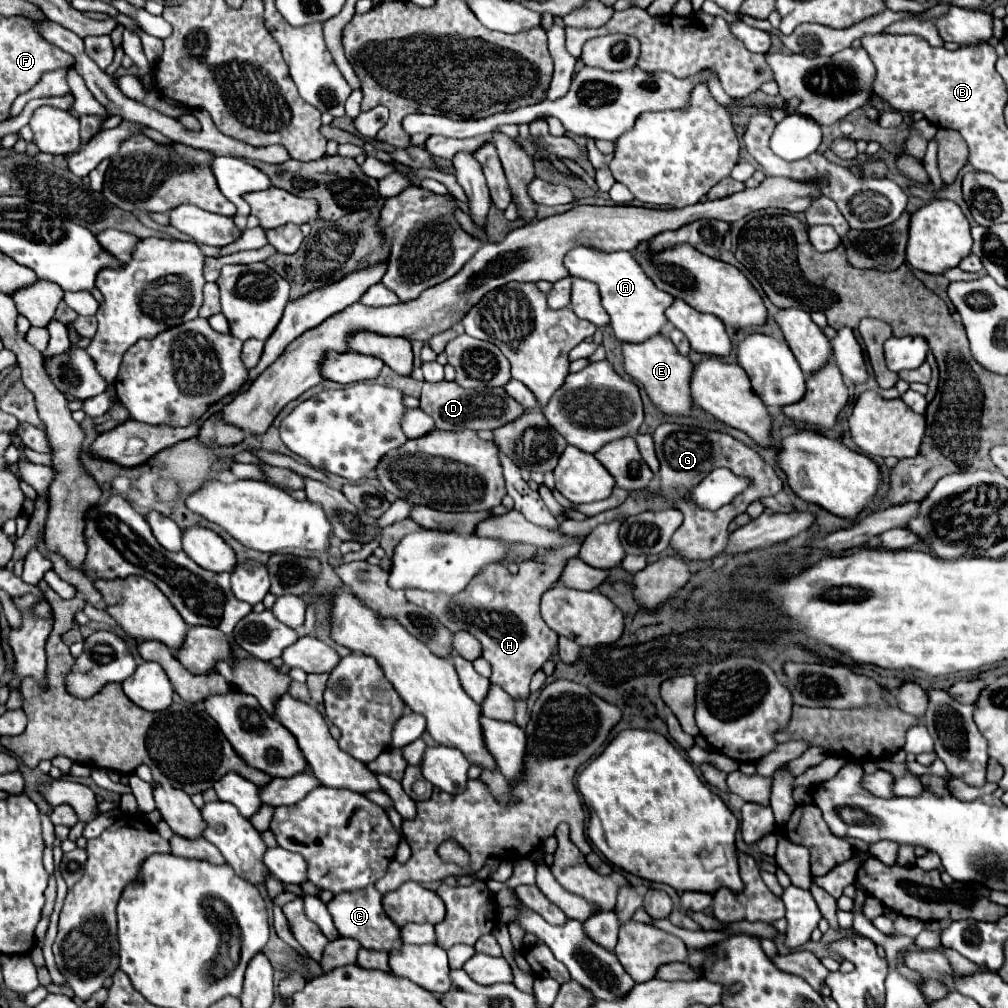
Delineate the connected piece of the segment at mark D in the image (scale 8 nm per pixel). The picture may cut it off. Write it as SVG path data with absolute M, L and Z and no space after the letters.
M425 382L421 394L421 410L431 414L439 430L495 430L525 414L525 406L513 400L503 388L465 390L457 382Z

